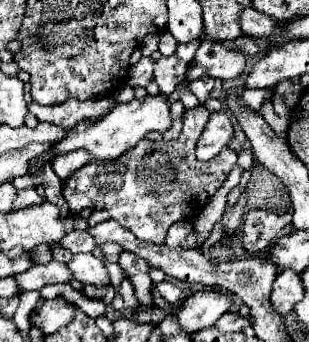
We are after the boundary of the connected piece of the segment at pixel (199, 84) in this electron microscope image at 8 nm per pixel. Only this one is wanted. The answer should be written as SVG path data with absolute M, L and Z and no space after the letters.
M187 77L185 83L187 83L189 91L191 91L201 103L203 103L205 99L209 99L209 93L211 93L211 89L213 89L213 79L211 79L211 77L199 77L199 79L195 79L195 81L189 81L189 77Z

